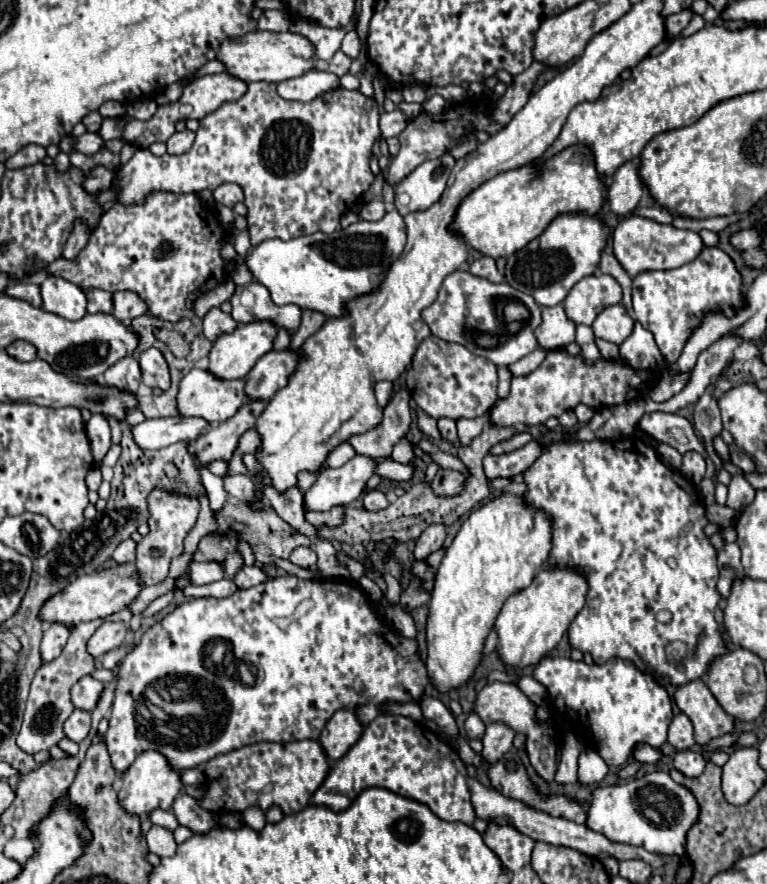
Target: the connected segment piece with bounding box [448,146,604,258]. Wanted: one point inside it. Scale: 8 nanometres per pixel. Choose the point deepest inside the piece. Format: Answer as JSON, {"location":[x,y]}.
{"location":[503,215]}

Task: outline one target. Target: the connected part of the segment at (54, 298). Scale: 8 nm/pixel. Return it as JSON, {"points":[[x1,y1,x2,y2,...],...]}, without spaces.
{"points":[[46,276,46,280,40,282,40,292,46,312,66,320,80,320,86,314,86,296,82,288,60,276]]}

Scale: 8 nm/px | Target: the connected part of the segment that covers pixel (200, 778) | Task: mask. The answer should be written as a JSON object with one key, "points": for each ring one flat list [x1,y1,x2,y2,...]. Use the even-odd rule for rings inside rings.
{"points":[[192,768,184,770,180,773,181,780,185,786,187,785,201,785,206,781,206,777,202,769]]}

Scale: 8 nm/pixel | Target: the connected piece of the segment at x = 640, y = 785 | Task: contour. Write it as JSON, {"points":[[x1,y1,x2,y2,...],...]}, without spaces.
{"points":[[652,772,622,784,594,790,586,826,604,834,612,842,644,846,654,854,684,856,686,832,698,820,698,802,684,786,676,784,666,772]]}

